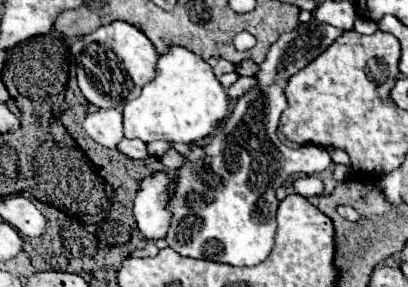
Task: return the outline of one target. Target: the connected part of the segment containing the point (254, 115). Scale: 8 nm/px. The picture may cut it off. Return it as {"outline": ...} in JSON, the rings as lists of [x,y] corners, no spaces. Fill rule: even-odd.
{"outline":[[[310,20],[306,24],[298,24],[296,30],[282,34],[268,50],[266,60],[258,66],[254,74],[256,86],[250,88],[242,98],[238,98],[230,118],[222,124],[222,128],[212,136],[212,140],[196,150],[190,150],[186,144],[178,144],[178,152],[188,154],[188,164],[184,164],[178,174],[180,182],[176,188],[176,198],[172,198],[172,226],[168,230],[166,242],[182,256],[202,258],[202,260],[218,260],[230,266],[256,266],[264,258],[268,258],[274,246],[276,234],[276,190],[282,182],[296,174],[296,172],[322,172],[330,166],[332,158],[328,156],[326,148],[316,144],[304,144],[302,148],[288,148],[278,138],[278,120],[282,110],[288,106],[286,100],[286,86],[288,78],[306,68],[314,58],[318,58],[338,36],[342,30]]]}

